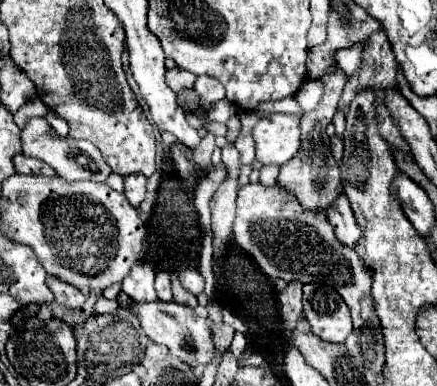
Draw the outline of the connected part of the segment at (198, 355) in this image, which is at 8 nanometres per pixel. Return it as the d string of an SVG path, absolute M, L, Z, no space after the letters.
M164 300L134 302L134 308L138 312L138 318L142 322L146 336L156 344L164 344L170 350L170 354L178 356L182 362L190 364L192 368L202 368L214 358L214 344L210 340L212 320L196 316L194 310L188 306L182 306L176 302L164 302Z

